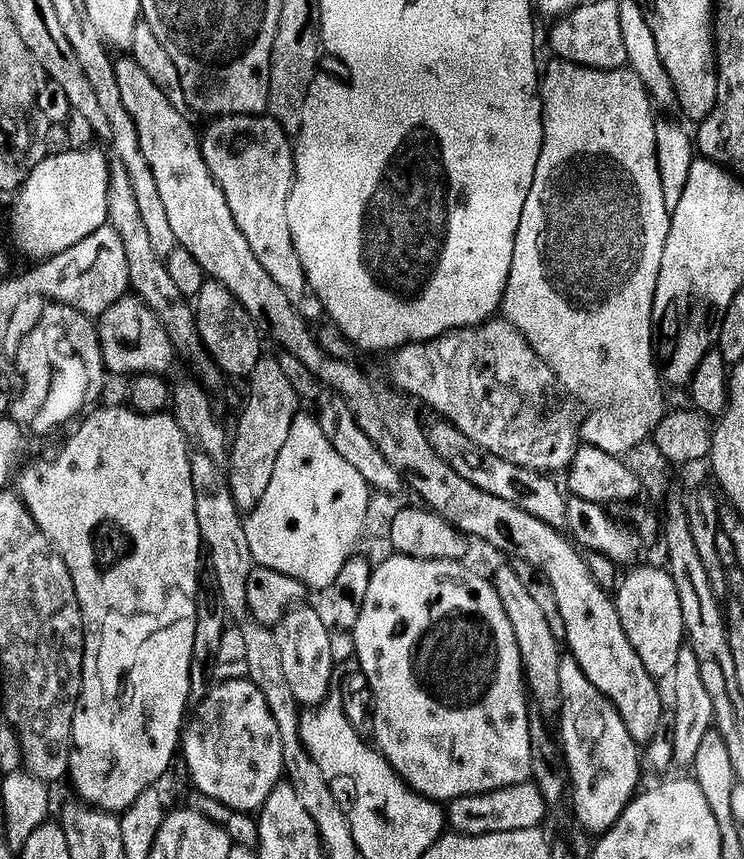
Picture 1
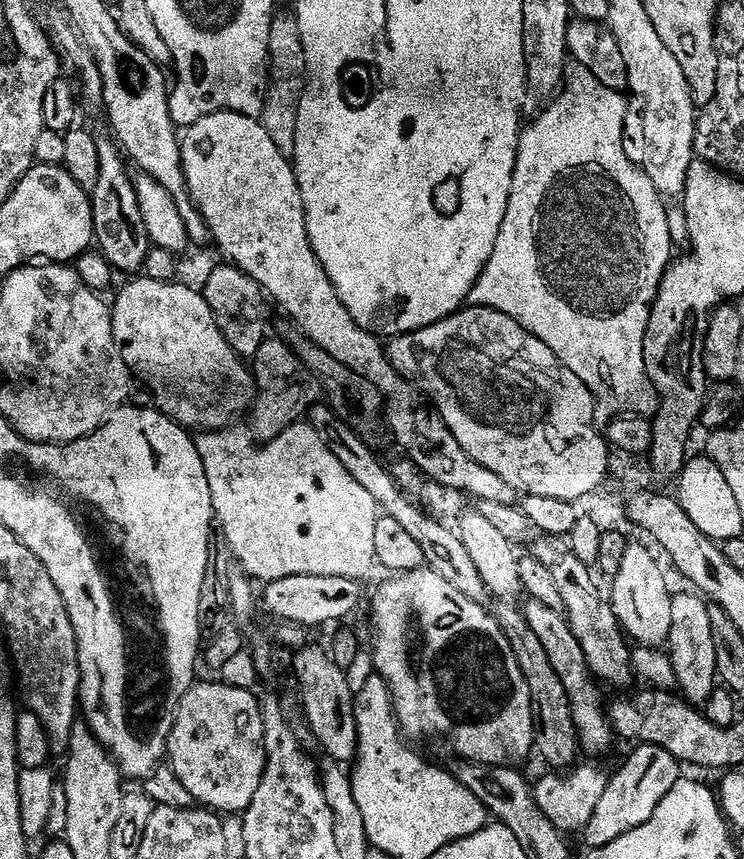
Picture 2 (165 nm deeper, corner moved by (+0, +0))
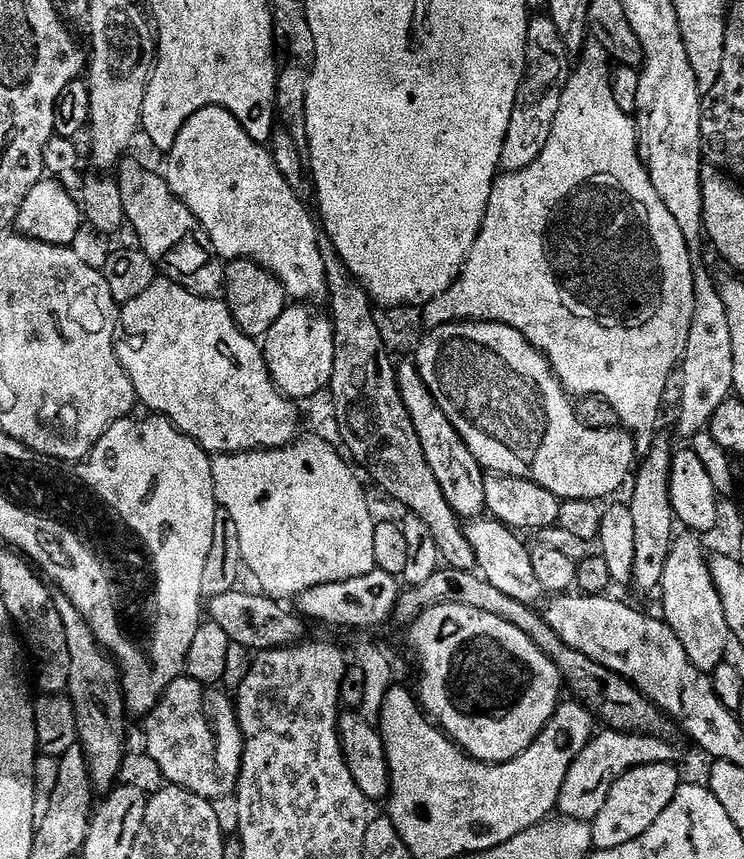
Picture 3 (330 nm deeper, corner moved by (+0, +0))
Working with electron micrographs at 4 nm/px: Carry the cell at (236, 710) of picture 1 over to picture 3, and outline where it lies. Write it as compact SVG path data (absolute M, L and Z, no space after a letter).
M182 674L170 682L158 706L143 721L143 747L158 762L165 781L213 802L235 793L244 749L244 735L240 733L233 701L220 690Z

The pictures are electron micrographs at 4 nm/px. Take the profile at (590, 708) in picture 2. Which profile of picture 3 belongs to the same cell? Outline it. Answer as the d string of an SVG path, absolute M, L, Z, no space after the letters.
M481 518L469 523L464 533L474 550L477 569L480 575L490 582L490 586L498 586L502 594L510 594L514 602L536 606L539 605L540 599L545 599L546 593L542 582L538 582L534 575L534 562L529 545L524 545L519 540L521 537L513 529L495 518Z

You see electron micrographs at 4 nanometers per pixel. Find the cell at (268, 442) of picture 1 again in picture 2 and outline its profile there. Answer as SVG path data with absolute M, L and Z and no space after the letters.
M275 338L262 342L262 350L254 357L256 398L251 409L252 428L260 442L278 438L288 427L307 417L309 408L318 400L318 385L304 363L297 358L291 343Z

